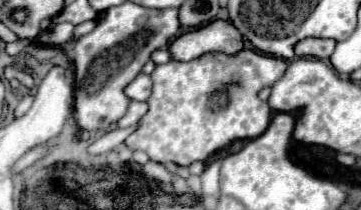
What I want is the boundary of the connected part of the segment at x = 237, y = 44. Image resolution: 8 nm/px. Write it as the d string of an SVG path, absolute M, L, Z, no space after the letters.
M215 20L209 26L189 30L175 38L169 46L173 60L189 62L207 52L223 52L237 54L243 50L243 36L231 22Z

